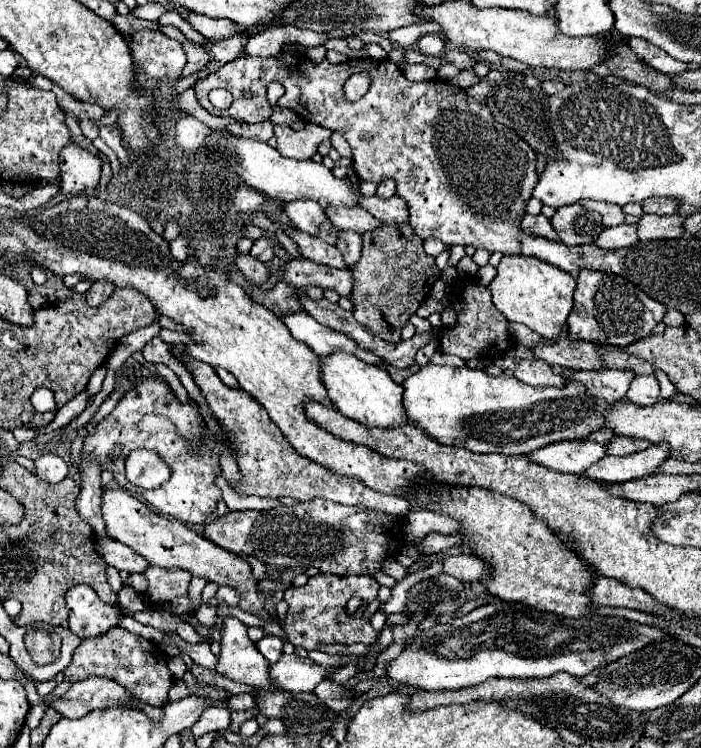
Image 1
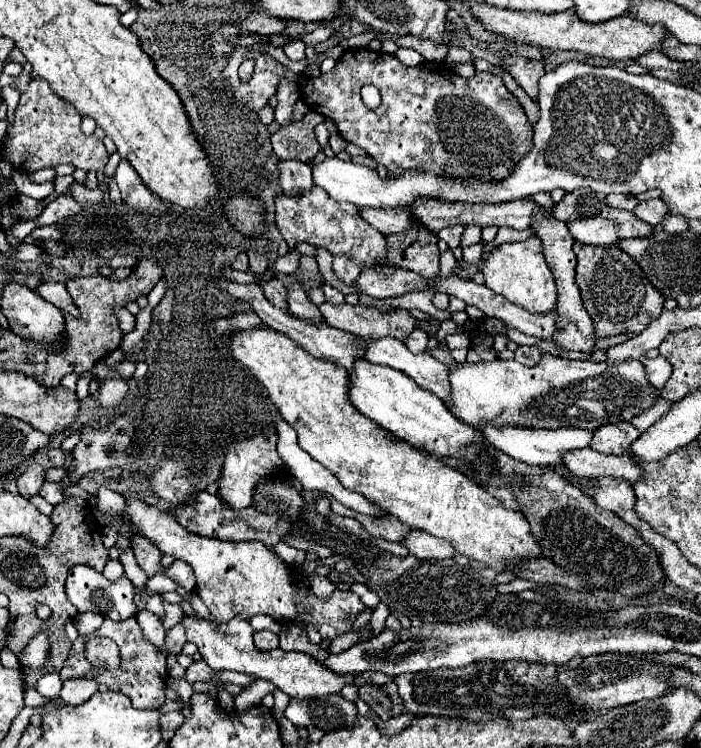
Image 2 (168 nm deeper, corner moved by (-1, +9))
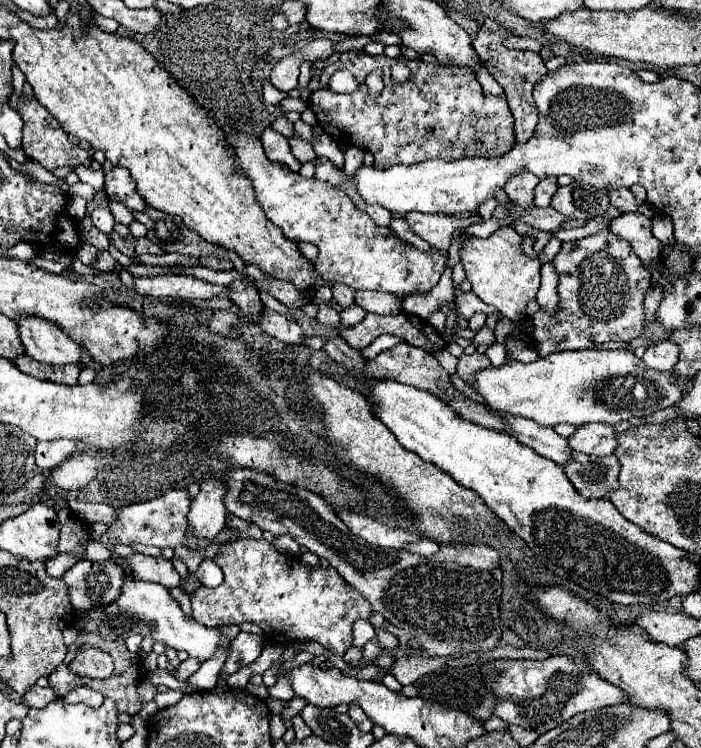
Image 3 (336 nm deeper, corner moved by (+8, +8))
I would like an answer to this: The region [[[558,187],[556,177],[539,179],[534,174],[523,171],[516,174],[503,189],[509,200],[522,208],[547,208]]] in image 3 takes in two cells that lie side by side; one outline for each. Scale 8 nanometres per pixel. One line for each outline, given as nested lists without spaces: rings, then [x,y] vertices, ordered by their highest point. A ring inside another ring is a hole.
[[[523,171],[523,173],[516,174],[503,189],[510,198],[509,200],[518,203],[518,206],[522,208],[530,208],[534,207],[534,188],[539,183],[540,179],[534,174]]]
[[[546,177],[540,179],[540,183],[534,188],[534,207],[547,208],[551,204],[554,194],[558,191],[556,177]]]

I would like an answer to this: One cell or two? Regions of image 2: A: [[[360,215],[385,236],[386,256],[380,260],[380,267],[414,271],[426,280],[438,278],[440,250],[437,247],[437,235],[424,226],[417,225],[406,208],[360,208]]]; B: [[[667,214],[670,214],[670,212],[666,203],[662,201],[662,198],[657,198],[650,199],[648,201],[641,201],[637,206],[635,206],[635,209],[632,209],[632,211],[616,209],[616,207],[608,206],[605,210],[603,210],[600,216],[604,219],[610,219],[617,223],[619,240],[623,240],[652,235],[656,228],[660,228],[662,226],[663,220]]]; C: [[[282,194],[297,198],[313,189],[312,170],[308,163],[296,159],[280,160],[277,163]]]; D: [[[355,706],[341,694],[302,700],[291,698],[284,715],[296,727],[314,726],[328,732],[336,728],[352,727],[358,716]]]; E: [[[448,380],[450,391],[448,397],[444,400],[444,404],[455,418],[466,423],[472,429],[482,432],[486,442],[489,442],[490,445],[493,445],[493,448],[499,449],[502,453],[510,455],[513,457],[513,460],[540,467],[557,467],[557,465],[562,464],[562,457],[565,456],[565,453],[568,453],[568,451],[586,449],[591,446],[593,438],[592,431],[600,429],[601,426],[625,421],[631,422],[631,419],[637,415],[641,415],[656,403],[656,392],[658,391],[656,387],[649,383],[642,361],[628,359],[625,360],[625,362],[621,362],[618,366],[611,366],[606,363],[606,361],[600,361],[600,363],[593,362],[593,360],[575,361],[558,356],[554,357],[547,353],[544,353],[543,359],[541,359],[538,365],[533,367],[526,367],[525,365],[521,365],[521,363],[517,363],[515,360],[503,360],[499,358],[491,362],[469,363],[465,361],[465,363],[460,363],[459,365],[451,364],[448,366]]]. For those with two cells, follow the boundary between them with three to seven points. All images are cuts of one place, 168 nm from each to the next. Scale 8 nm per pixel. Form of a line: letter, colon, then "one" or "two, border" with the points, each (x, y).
A: two, border (416, 225), (412, 225), (404, 231), (385, 236)
B: two, border (632, 211), (643, 220), (655, 228)
C: one
D: one
E: two, border (482, 431), (481, 428), (485, 424), (490, 424), (537, 428), (576, 426), (591, 432)

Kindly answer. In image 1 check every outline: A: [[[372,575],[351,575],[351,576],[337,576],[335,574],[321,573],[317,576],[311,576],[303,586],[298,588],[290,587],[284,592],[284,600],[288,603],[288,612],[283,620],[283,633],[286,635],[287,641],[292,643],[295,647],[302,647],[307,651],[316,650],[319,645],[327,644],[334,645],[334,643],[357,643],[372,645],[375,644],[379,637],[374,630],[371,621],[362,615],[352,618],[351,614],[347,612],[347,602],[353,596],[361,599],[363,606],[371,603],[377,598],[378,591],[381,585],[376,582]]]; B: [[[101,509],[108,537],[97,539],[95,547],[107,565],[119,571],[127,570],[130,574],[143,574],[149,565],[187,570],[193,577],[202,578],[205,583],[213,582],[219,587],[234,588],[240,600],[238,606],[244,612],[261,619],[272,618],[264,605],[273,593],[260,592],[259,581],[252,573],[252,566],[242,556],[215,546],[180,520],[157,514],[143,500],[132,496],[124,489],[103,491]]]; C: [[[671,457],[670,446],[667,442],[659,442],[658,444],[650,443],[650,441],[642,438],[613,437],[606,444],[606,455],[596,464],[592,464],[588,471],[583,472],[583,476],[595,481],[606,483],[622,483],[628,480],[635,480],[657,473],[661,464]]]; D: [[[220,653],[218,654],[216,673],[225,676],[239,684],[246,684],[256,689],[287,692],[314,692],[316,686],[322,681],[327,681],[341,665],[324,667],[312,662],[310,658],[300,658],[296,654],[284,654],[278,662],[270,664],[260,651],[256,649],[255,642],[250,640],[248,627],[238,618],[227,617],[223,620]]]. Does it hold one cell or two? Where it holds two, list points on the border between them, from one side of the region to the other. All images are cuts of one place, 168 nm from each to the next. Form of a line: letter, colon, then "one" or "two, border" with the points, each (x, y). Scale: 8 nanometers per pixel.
A: one
B: two, border (108, 537), (125, 543), (139, 553), (149, 564)
C: two, border (651, 445), (626, 455), (606, 455)
D: two, border (270, 664), (269, 676), (281, 690)

